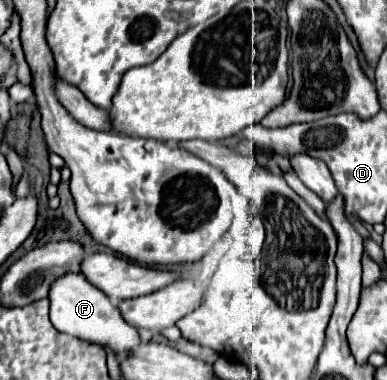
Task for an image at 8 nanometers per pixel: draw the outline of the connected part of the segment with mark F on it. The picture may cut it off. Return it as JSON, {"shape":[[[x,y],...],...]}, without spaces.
{"shape":[[[60,275],[48,291],[50,299],[50,321],[58,331],[64,331],[68,335],[76,335],[78,339],[98,343],[102,347],[110,347],[116,355],[126,355],[134,351],[136,345],[140,345],[138,331],[134,327],[128,327],[124,323],[118,307],[96,287],[90,287],[90,283],[82,275]]]}

